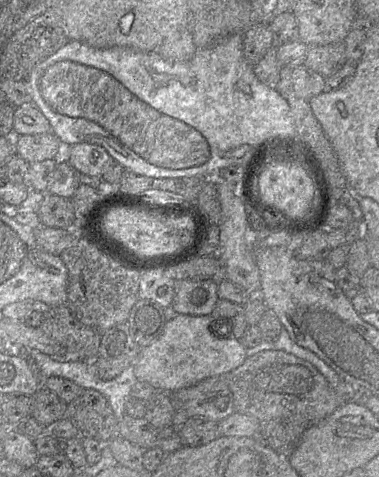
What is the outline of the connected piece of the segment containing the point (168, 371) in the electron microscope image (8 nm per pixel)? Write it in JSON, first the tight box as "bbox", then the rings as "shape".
{"bbox":[132,314,247,393],"shape":[[[177,314],[166,321],[160,336],[149,346],[141,348],[132,366],[138,381],[153,385],[158,391],[174,393],[213,376],[226,375],[247,358],[247,348],[233,337],[217,338],[211,330],[210,315]]]}

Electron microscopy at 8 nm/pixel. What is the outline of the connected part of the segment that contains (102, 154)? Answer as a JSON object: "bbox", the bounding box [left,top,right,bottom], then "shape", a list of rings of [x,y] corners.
{"bbox":[60,143,115,177],"shape":[[[92,143],[63,146],[60,159],[65,159],[77,173],[94,177],[101,177],[104,169],[115,161],[105,148]]]}

